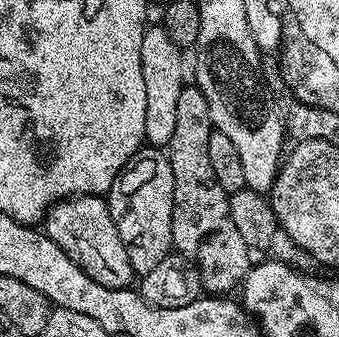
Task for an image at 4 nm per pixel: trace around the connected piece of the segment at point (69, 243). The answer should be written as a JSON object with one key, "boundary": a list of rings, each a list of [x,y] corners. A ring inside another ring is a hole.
{"boundary":[[[80,194],[78,198],[66,199],[54,207],[46,215],[45,232],[97,284],[105,284],[105,288],[126,290],[136,281],[137,275],[133,264],[129,264],[129,256],[125,253],[125,244],[121,244],[121,236],[117,236],[117,224],[113,224],[113,216],[107,207],[106,197],[97,194]]]}

